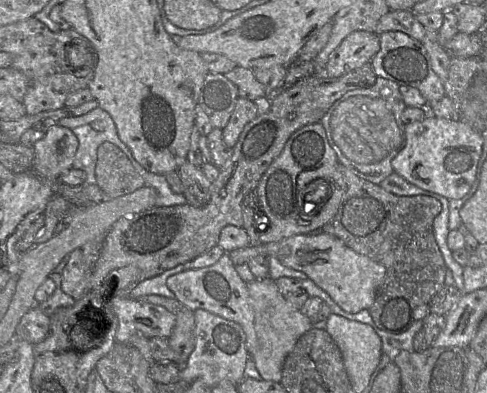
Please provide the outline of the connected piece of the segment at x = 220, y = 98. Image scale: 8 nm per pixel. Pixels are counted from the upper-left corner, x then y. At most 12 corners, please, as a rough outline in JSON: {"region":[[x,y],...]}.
{"region":[[209,72],[199,104],[224,129],[239,98],[224,74]]}

